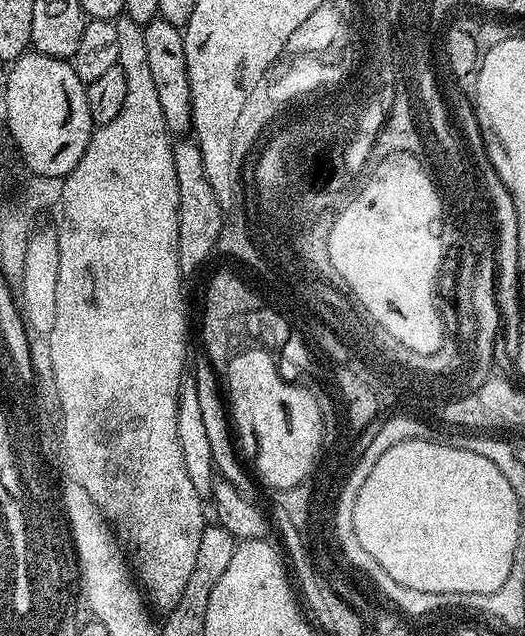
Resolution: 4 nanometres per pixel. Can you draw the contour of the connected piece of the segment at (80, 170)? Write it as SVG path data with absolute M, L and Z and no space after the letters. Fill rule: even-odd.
M127 17L116 19L117 31L119 32L119 60L117 65L123 68L123 76L127 76L127 96L123 99L123 108L119 108L119 116L115 116L115 120L111 120L111 124L103 124L96 127L91 136L91 140L87 144L87 152L83 152L83 156L79 160L79 164L75 164L75 168L71 173L66 174L66 187L62 192L62 200L59 205L61 212L61 226L57 230L58 250L59 250L59 272L58 284L56 285L56 299L58 307L55 315L55 326L51 328L47 335L49 341L49 364L48 369L55 374L55 384L60 386L61 397L64 399L65 414L69 418L69 434L65 434L65 438L69 438L69 454L73 454L73 470L77 470L77 478L81 478L81 482L85 482L85 486L89 486L89 495L97 498L97 502L104 507L106 514L113 522L117 522L117 530L123 534L121 537L122 544L125 547L127 561L131 567L132 573L135 575L136 581L139 583L140 589L147 595L147 602L154 611L162 610L168 612L174 610L179 604L179 600L183 600L183 588L187 588L187 580L191 580L191 572L195 572L195 560L199 556L199 540L203 536L207 519L201 511L203 500L199 496L199 492L195 492L195 487L192 486L190 478L187 476L187 467L183 465L183 448L179 448L179 424L177 423L177 405L179 404L179 388L181 387L181 379L186 377L187 361L186 361L186 342L184 341L184 328L191 324L191 320L187 316L183 316L183 304L187 299L187 294L182 287L181 265L179 264L179 180L175 176L175 160L173 159L173 142L165 121L163 120L163 108L159 104L159 95L155 89L155 80L151 76L151 67L147 61L147 40L145 39L145 28L139 24L135 24L135 20Z

